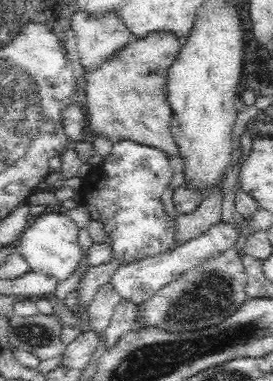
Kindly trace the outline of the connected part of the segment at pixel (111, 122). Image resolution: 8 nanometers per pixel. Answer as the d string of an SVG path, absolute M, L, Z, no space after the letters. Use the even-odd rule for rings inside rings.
M159 31L148 34L148 39L138 39L134 43L128 43L128 47L116 51L116 55L112 55L112 59L108 59L100 71L86 75L86 80L84 73L78 103L84 109L87 120L87 139L104 137L112 143L131 140L133 143L165 151L170 157L178 157L179 148L171 133L172 109L167 101L167 74L180 50L178 38L172 32Z

